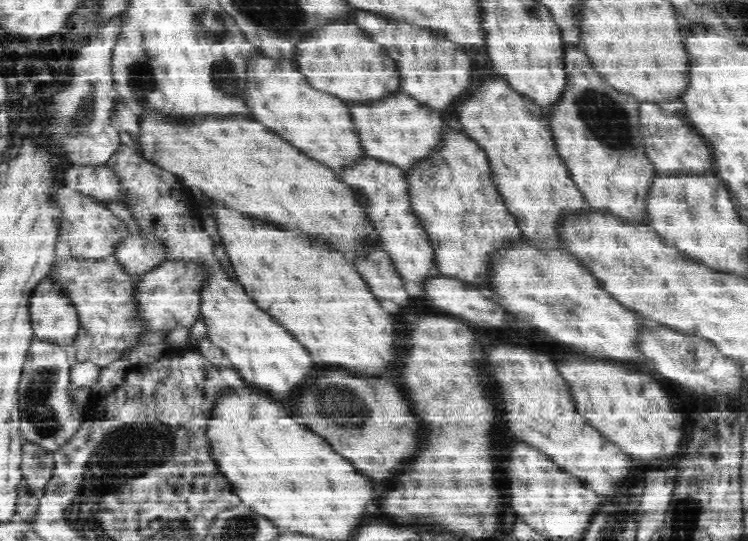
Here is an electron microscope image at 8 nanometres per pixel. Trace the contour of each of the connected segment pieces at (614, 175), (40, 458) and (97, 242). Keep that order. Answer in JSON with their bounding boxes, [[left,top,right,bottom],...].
[[548,46,660,227],[21,441,54,500],[60,188,130,259]]

